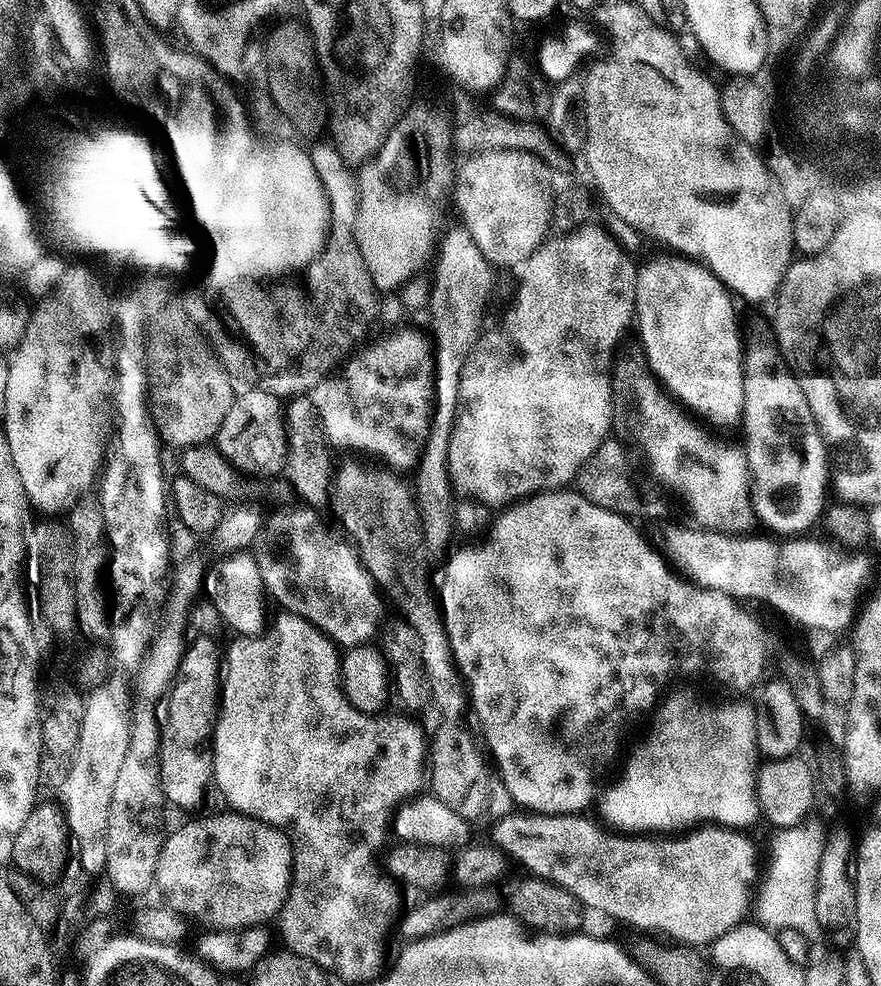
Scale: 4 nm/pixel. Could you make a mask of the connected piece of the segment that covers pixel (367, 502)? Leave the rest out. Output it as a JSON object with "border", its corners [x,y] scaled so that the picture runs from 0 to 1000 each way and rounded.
{"border":[[[400,465],[404,467],[393,467],[384,475],[379,487],[377,489],[377,497],[375,499],[375,513],[386,529],[387,533],[393,538],[392,543],[402,551],[405,560],[409,563],[409,568],[412,570],[412,574],[422,584],[422,588],[426,589],[428,595],[435,597],[440,593],[440,588],[445,588],[445,579],[448,576],[454,576],[469,569],[469,562],[478,555],[479,549],[477,547],[477,528],[476,523],[472,519],[471,507],[468,504],[467,496],[464,492],[459,488],[459,490],[451,484],[453,483],[448,478],[431,472],[430,470],[420,471],[418,469],[411,469],[409,465]]]}

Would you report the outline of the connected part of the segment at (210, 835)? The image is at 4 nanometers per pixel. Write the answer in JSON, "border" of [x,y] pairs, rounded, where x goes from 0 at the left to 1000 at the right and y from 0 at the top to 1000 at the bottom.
{"border":[[[253,822],[247,828],[234,828],[229,832],[220,832],[207,840],[200,841],[192,848],[185,849],[182,865],[178,870],[178,882],[176,887],[176,900],[182,900],[182,905],[187,909],[190,920],[196,925],[208,927],[215,934],[224,933],[227,937],[233,937],[232,941],[236,943],[276,943],[279,941],[289,941],[292,939],[303,938],[303,933],[312,934],[317,930],[320,919],[327,910],[327,901],[331,898],[331,854],[319,841],[299,836],[286,828],[276,828],[272,824]]]}

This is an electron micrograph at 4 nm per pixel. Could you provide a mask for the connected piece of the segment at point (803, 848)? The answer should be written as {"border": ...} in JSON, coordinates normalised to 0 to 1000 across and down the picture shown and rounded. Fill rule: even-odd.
{"border":[[[921,834],[884,841],[880,847],[876,852],[876,874],[872,878],[869,892],[867,895],[866,891],[860,903],[862,936],[876,943],[907,943],[909,947],[915,947],[918,955],[930,954],[933,942],[928,926],[924,923],[924,913],[931,898],[928,878],[938,859],[938,848],[935,850],[930,838]]]}

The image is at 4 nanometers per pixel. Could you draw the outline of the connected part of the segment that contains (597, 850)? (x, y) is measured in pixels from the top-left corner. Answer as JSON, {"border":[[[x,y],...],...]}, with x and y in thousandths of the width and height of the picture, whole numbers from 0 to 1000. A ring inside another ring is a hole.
{"border":[[[578,826],[575,828],[571,828],[568,831],[562,833],[561,838],[558,840],[558,852],[557,855],[562,857],[564,861],[568,862],[572,866],[573,869],[578,873],[587,872],[588,875],[591,876],[593,879],[596,881],[594,882],[596,885],[606,887],[606,888],[614,888],[616,892],[624,892],[628,897],[632,897],[633,899],[638,899],[642,903],[647,903],[647,907],[652,907],[652,911],[657,913],[659,918],[664,922],[673,921],[677,925],[682,925],[686,929],[691,929],[695,933],[705,933],[708,937],[714,937],[717,941],[728,941],[731,945],[750,945],[754,949],[759,949],[760,952],[765,953],[768,958],[772,959],[795,959],[790,957],[799,957],[799,959],[807,959],[810,954],[817,950],[823,949],[825,945],[831,944],[833,941],[840,940],[841,937],[846,936],[847,930],[844,929],[849,925],[849,920],[855,920],[856,917],[856,902],[859,900],[860,890],[858,895],[858,856],[856,853],[849,849],[849,846],[846,846],[843,843],[833,841],[833,840],[818,840],[816,838],[791,838],[784,842],[778,843],[775,846],[705,846],[703,843],[699,842],[691,842],[684,835],[675,836],[672,832],[666,832],[669,829],[663,826],[655,826],[652,828],[610,828],[607,826],[590,826],[595,828],[586,828],[587,826]]]}

